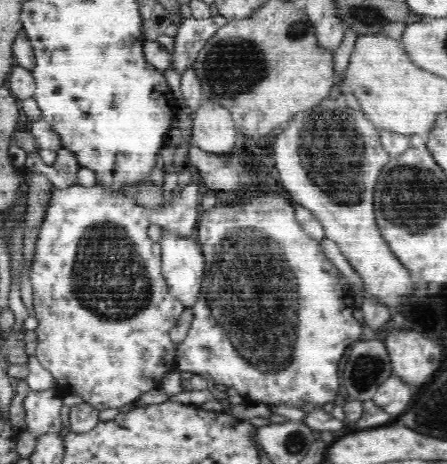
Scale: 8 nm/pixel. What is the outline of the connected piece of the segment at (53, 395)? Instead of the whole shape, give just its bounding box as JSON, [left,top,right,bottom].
[23,388,62,436]

